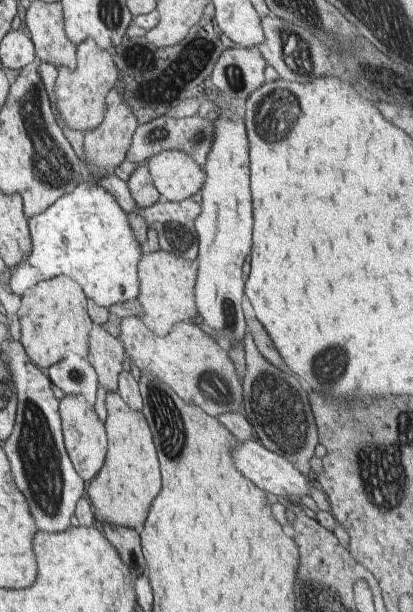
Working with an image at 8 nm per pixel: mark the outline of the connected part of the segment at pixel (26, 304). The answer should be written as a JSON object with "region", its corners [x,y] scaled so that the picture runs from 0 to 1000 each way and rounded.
{"region":[[[128,453],[65,472],[51,484],[41,516],[63,580],[104,606],[140,593],[160,574],[189,574],[199,583],[218,574],[218,538],[228,528],[208,511],[208,479],[172,453]]]}

